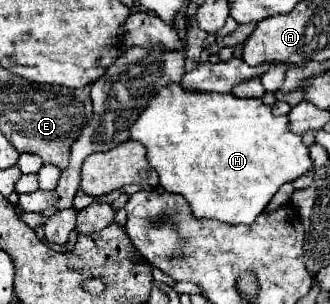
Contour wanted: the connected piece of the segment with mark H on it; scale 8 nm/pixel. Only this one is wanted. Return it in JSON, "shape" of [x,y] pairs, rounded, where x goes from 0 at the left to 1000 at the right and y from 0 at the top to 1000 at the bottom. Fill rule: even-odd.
{"shape":[[[512,280],[512,286],[488,293],[470,319],[458,319],[452,352],[433,359],[421,391],[397,411],[397,457],[421,464],[421,470],[433,470],[445,484],[445,523],[452,523],[458,549],[482,569],[488,615],[500,628],[561,648],[561,661],[579,681],[579,701],[597,720],[664,720],[664,727],[682,727],[694,740],[724,740],[724,734],[767,740],[773,720],[797,701],[797,688],[815,674],[815,661],[827,655],[827,641],[845,628],[845,615],[858,602],[894,595],[900,582],[912,582],[912,576],[924,576],[924,569],[936,569],[948,556],[948,530],[936,516],[936,484],[918,470],[912,444],[900,444],[900,438],[888,438],[876,424],[876,385],[870,378],[827,378],[821,352],[797,345],[791,326],[724,326],[724,319],[712,319],[700,306],[579,306],[579,299],[561,299],[542,280]]]}

